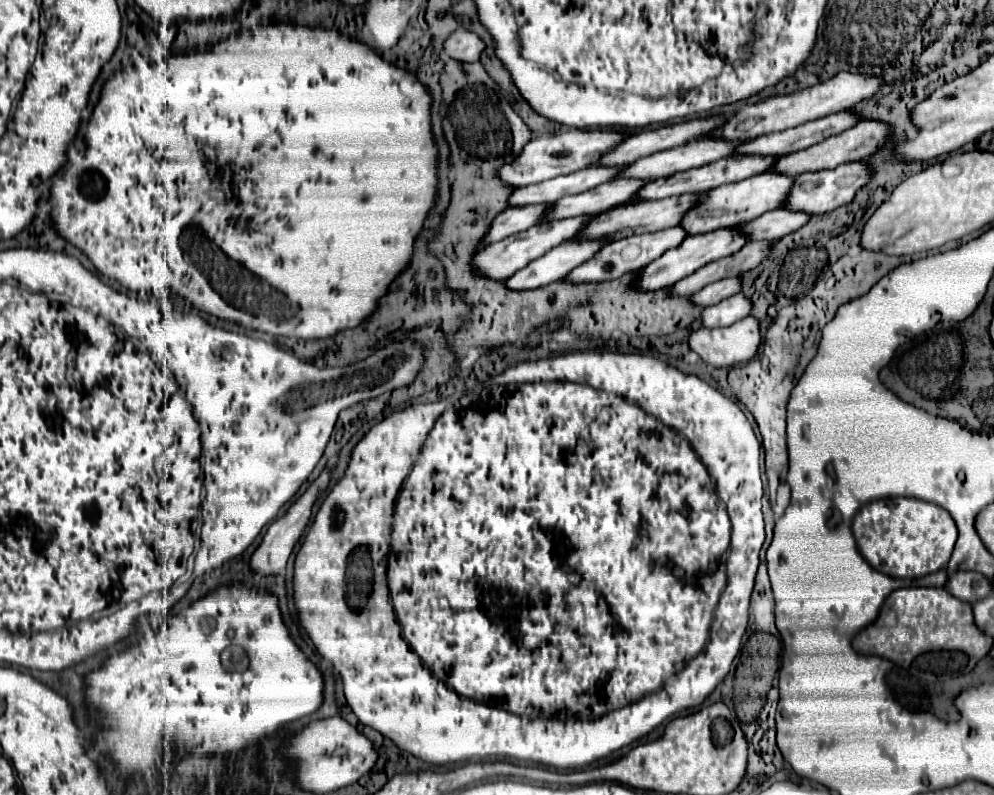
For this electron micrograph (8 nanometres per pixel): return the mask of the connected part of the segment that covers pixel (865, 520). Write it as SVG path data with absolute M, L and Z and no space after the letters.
M884 497L860 507L852 521L852 533L864 559L890 577L914 579L946 569L958 529L946 509L912 497Z

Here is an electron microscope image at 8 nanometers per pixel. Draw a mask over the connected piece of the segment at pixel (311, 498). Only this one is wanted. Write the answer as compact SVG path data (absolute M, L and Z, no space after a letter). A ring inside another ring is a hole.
M328 465L328 467L322 471L322 475L312 483L312 487L288 509L288 513L286 513L284 517L276 519L276 521L268 527L262 543L258 545L258 549L254 551L254 555L252 555L252 559L250 559L250 569L252 569L254 573L258 573L258 575L282 575L282 573L284 573L286 563L288 563L288 557L290 557L296 541L300 539L300 535L302 535L302 531L304 531L310 515L312 515L312 505L314 505L314 501L318 499L318 495L326 489L328 479L330 479L330 465Z

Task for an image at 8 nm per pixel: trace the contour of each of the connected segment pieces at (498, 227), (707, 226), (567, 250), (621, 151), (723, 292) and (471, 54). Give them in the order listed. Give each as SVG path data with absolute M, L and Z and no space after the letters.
M526 205L518 209L504 209L492 223L490 229L482 235L480 245L490 245L502 241L508 235L530 229L530 225L538 225L538 213L542 213L546 205Z
M760 173L748 179L742 179L738 183L722 185L718 189L710 189L702 193L692 209L688 209L678 223L686 235L698 235L698 233L710 233L714 229L732 227L742 221L752 221L754 217L760 217L766 211L774 211L782 207L782 197L786 195L786 189L790 189L790 177L778 177L776 173Z
M564 241L506 279L506 287L528 291L560 281L570 269L588 261L602 245L606 245L606 241Z
M694 119L694 121L658 127L652 131L642 131L638 135L628 137L620 145L608 149L596 165L600 165L600 167L632 165L634 161L648 157L652 153L680 147L688 141L694 141L694 139L710 133L710 129L714 129L714 125L720 125L720 123L722 123L722 119Z
M730 277L730 279L720 279L720 281L714 281L710 285L706 285L702 291L694 293L690 297L690 301L694 301L696 307L708 307L708 305L716 305L720 303L722 299L730 297L730 295L736 295L740 291L740 281L738 277Z
M458 29L444 41L442 51L450 59L464 61L464 63L476 63L482 49L484 49L484 43L478 37L474 37L474 33L466 29Z

